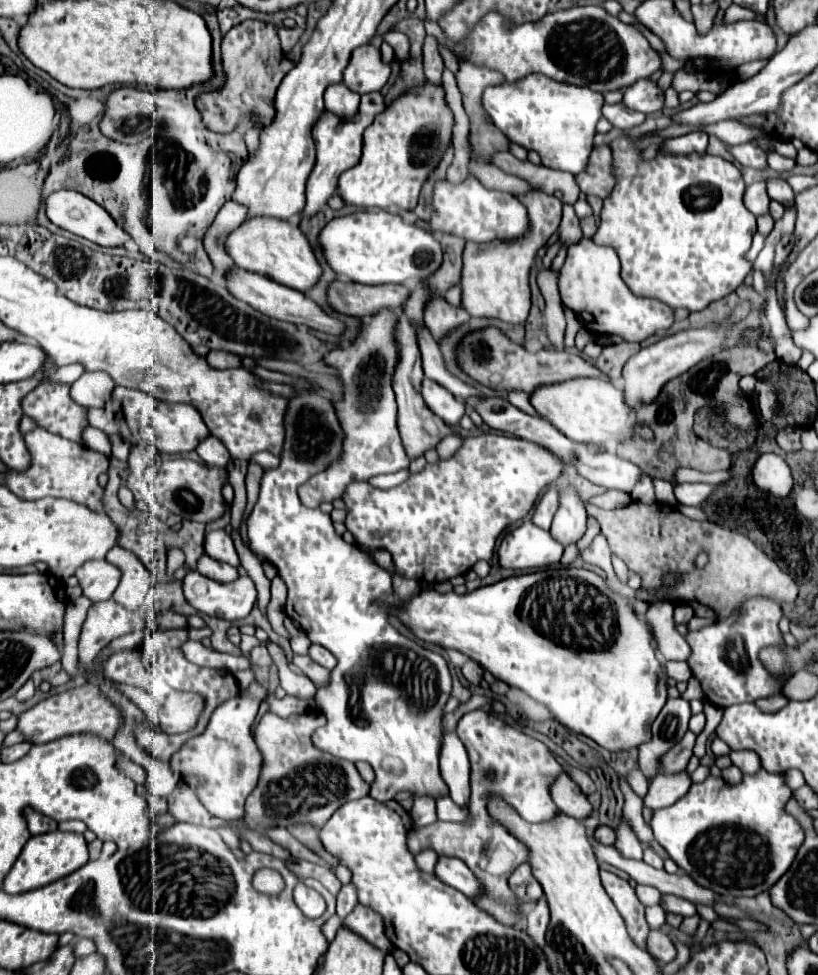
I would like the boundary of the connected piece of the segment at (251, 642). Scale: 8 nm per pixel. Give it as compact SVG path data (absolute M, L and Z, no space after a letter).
M242 634L241 643L239 648L245 654L247 658L250 657L251 650L258 645L268 645L271 641L268 639L266 642L260 642L255 636L249 636Z

